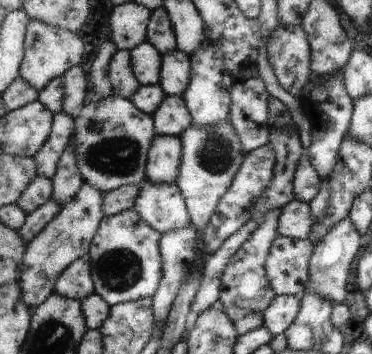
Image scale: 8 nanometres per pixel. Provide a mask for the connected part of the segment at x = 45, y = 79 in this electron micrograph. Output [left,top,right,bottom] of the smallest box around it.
[21,20,86,92]

